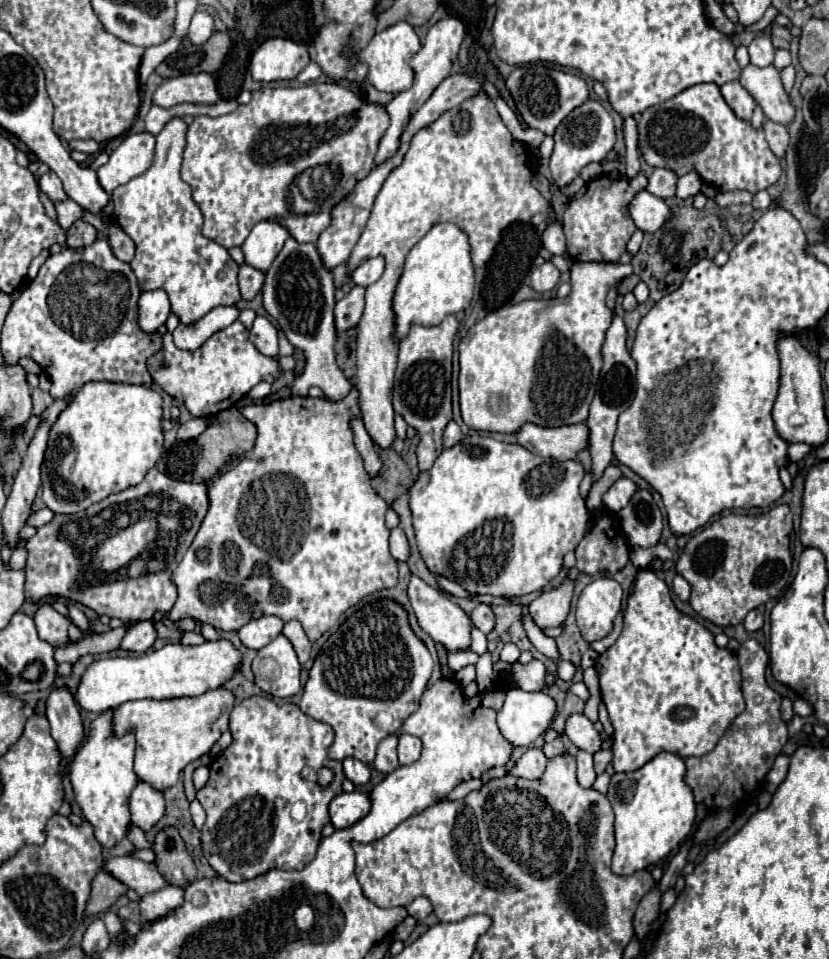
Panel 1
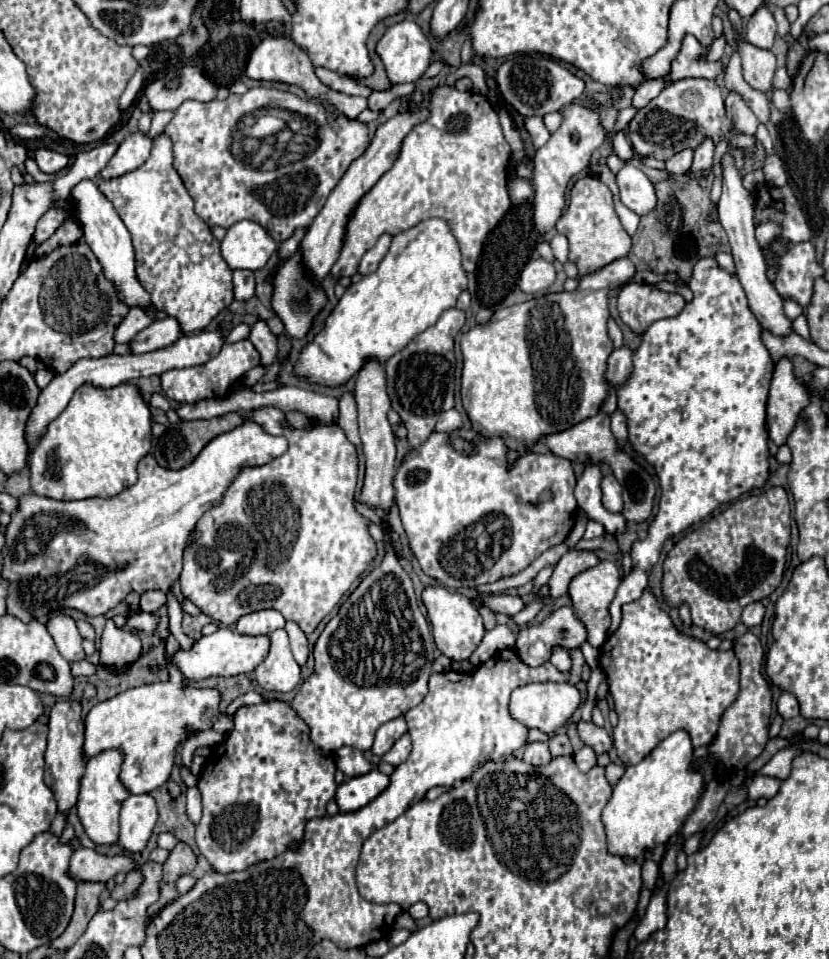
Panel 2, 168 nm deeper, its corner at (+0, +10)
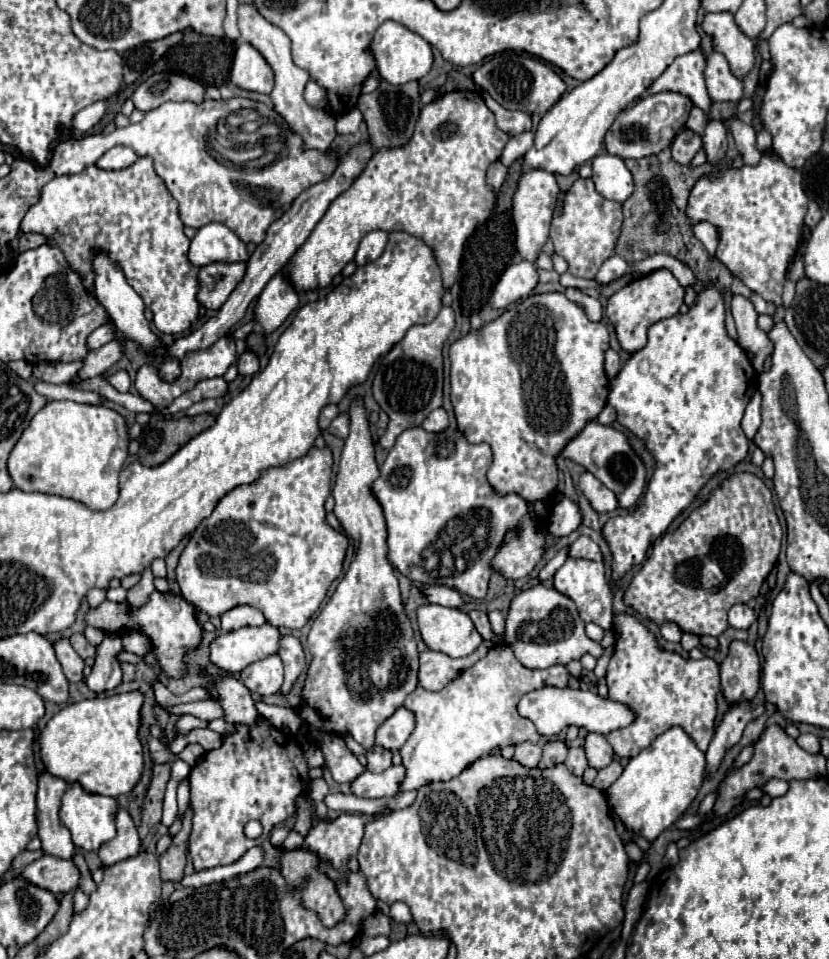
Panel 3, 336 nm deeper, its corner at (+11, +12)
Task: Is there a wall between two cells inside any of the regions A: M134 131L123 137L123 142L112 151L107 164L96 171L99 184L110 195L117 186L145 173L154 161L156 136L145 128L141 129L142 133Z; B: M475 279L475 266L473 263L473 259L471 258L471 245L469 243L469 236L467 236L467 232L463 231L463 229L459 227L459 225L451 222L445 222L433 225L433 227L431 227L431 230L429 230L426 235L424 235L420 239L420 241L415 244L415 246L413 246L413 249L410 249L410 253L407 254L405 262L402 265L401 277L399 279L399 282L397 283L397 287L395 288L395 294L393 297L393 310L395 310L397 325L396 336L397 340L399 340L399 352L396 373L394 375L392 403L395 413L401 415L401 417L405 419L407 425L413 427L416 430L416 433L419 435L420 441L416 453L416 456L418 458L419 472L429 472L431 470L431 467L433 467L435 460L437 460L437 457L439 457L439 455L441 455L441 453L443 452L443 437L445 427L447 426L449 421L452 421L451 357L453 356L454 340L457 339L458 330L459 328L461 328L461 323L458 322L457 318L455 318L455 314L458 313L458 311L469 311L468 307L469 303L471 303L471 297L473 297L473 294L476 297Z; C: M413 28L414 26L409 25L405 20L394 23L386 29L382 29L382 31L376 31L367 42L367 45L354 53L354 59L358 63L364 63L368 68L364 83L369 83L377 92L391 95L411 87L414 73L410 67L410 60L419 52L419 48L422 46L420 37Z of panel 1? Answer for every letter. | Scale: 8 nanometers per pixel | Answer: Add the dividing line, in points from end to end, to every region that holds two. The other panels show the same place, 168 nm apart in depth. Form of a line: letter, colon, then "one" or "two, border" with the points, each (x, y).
A: one
B: two, border (454, 314), (448, 314), (437, 324), (412, 323), (406, 334), (399, 340)
C: one

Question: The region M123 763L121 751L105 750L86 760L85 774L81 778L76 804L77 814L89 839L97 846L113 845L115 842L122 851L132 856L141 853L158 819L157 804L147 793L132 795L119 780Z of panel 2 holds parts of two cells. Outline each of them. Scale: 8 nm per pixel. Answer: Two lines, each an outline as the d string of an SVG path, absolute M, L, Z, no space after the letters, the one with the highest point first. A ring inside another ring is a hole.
M116 749L105 750L86 760L85 774L81 778L76 809L87 837L97 846L111 846L118 841L121 804L130 795L119 780L122 763L123 755Z
M130 794L121 804L116 844L130 856L141 853L147 847L149 837L154 833L153 827L157 819L157 804L151 795Z

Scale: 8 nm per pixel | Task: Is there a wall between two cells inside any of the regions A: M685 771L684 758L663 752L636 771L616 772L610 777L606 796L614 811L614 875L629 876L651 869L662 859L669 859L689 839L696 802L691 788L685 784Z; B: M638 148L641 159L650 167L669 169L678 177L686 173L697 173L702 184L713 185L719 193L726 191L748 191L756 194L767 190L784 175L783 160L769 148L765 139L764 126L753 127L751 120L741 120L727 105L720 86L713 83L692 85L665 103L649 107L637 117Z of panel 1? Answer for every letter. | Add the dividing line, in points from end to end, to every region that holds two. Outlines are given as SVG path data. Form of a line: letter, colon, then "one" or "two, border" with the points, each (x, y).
A: one
B: one

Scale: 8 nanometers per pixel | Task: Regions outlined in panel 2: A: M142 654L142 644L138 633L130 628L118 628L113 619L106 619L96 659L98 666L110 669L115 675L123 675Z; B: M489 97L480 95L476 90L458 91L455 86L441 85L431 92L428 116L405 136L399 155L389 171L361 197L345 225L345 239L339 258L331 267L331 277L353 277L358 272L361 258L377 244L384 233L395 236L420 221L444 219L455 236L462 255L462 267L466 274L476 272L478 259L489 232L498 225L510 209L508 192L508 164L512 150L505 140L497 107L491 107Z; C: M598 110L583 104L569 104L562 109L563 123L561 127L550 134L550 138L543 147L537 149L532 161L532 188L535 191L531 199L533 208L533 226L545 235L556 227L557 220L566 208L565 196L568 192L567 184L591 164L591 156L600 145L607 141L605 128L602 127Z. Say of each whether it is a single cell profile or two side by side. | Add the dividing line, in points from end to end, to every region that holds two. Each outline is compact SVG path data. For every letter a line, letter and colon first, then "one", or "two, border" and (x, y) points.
A: one
B: one
C: one

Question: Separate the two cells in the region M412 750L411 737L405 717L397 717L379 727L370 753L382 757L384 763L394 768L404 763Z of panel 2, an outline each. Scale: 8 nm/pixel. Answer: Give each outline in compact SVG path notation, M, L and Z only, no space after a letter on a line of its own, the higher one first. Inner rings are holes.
M404 716L387 721L377 730L370 753L382 757L387 751L391 750L391 747L400 737L406 734L408 734L408 725Z
M408 734L403 735L396 743L394 743L390 751L387 751L385 755L382 755L382 761L384 761L384 763L391 764L394 766L394 768L397 768L398 765L401 765L401 763L406 761L410 755L411 750L411 737Z

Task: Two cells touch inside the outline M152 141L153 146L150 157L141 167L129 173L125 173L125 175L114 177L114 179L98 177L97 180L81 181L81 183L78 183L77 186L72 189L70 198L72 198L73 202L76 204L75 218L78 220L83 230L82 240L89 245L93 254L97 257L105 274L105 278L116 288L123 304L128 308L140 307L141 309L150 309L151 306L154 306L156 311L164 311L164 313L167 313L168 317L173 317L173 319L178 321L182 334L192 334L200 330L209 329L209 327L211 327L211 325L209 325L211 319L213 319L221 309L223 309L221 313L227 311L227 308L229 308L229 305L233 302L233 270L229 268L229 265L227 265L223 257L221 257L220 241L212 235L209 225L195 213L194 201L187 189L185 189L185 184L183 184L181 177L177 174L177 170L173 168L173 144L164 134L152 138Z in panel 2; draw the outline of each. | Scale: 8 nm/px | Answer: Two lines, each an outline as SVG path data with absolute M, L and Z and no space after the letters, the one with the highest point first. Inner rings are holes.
M164 134L152 138L150 157L139 167L114 179L98 177L97 187L112 203L119 218L127 227L135 252L136 272L141 286L148 291L156 311L164 311L179 323L182 334L192 334L211 327L211 319L223 309L227 311L234 300L233 270L220 253L220 241L211 233L209 225L198 217L194 201L185 184L173 168L173 144Z
M86 180L78 183L72 189L70 198L76 204L76 220L83 230L82 240L89 245L91 251L105 274L105 278L116 288L120 300L128 308L140 307L150 309L152 301L137 277L134 247L130 233L119 218L112 203L99 191L96 180Z

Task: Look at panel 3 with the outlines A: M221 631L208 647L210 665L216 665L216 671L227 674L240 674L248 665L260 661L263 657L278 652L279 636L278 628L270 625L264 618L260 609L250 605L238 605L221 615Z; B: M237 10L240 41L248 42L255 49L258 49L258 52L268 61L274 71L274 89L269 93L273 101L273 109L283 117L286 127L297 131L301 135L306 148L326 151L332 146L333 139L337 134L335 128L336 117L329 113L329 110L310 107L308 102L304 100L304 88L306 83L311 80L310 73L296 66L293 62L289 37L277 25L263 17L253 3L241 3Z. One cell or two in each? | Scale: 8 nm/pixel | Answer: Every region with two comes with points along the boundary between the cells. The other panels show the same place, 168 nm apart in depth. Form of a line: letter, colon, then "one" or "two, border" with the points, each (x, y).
A: two, border (266, 621), (264, 624), (242, 626), (228, 632), (219, 632)
B: one

